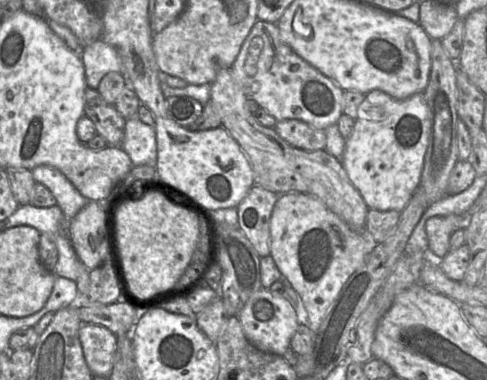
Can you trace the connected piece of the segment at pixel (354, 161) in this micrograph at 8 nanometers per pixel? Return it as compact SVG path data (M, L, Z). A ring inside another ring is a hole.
M383 91L368 92L358 108L355 125L345 142L342 165L369 209L401 212L419 188L428 141L428 108L423 93L397 100Z

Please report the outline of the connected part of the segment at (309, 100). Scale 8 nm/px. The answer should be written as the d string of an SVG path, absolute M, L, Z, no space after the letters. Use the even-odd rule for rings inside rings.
M255 22L231 67L231 73L246 97L258 102L278 121L299 119L326 130L343 114L344 91L281 40L277 23Z

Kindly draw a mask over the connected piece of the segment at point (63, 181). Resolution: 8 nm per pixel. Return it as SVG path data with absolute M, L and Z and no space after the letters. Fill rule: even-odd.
M40 165L32 170L32 175L36 182L45 185L53 193L66 219L72 219L88 202L57 168Z

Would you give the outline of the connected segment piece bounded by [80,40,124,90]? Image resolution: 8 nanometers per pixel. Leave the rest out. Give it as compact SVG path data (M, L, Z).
M103 40L84 47L80 57L85 69L86 83L92 89L97 90L102 78L109 72L124 74L117 50Z

